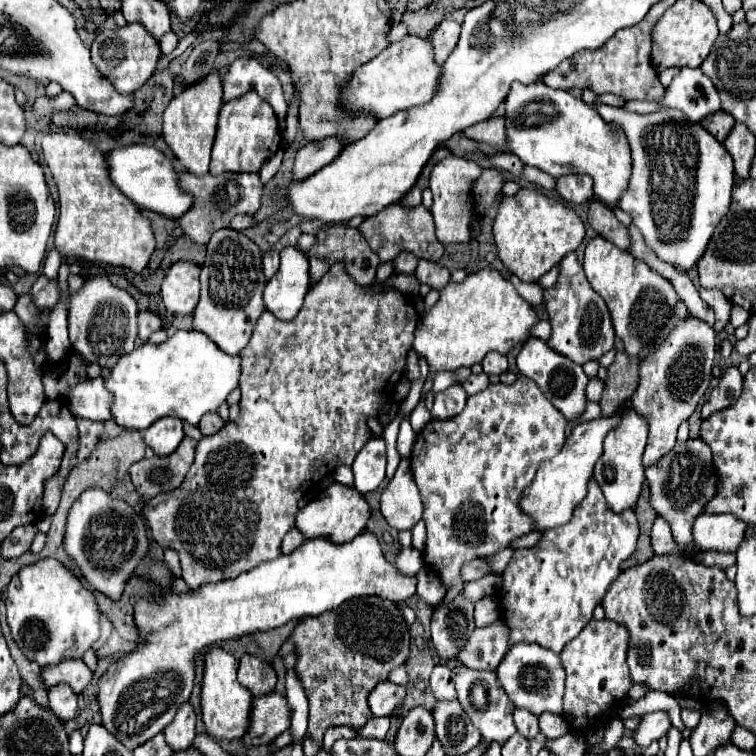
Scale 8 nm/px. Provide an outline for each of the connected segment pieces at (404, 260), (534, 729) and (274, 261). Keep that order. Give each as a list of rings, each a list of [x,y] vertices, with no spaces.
[[[410,252],[398,254],[398,256],[394,258],[394,262],[392,262],[396,274],[414,274],[416,264],[418,264],[418,258],[414,258],[414,254],[410,254]]]
[[[514,710],[514,724],[518,728],[518,732],[526,738],[534,738],[540,730],[538,730],[538,716],[530,714],[528,710]]]
[[[268,250],[268,252],[264,252],[262,268],[264,268],[266,278],[272,278],[272,276],[274,276],[274,272],[278,270],[278,264],[280,264],[280,254],[278,254],[276,250]]]

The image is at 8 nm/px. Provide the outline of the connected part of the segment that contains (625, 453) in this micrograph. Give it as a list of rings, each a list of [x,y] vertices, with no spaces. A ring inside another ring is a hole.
[[[628,404],[622,406],[620,414],[622,422],[618,422],[616,430],[610,430],[610,434],[606,434],[604,452],[594,466],[594,478],[598,480],[606,502],[614,512],[634,508],[644,484],[644,466],[640,466],[640,462],[642,450],[646,448],[646,420],[638,418],[638,414],[634,414],[634,408]]]

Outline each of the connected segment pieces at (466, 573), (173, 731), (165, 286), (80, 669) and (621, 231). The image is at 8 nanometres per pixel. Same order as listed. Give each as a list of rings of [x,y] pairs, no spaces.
[[[478,558],[474,562],[468,562],[466,566],[462,566],[462,580],[464,582],[478,580],[478,578],[482,578],[486,574],[486,570],[488,570],[488,564],[482,558]]]
[[[186,702],[178,708],[174,720],[166,726],[164,736],[166,736],[166,742],[176,752],[186,750],[192,744],[192,740],[196,736],[196,712],[190,702]]]
[[[184,260],[172,264],[162,282],[160,296],[168,312],[192,314],[200,298],[200,266]]]
[[[66,660],[66,662],[58,662],[58,666],[42,668],[40,680],[44,688],[50,688],[58,682],[68,682],[76,692],[82,692],[90,684],[92,672],[82,660]]]
[[[592,202],[590,210],[588,210],[588,220],[600,236],[614,242],[622,250],[630,250],[630,232],[628,232],[628,228],[614,216],[614,212],[606,204]]]

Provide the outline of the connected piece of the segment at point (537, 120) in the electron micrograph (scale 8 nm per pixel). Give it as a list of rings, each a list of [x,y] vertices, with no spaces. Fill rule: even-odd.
[[[514,82],[506,96],[506,148],[486,146],[488,154],[514,154],[522,164],[544,170],[560,178],[568,174],[588,174],[594,180],[594,192],[608,206],[616,206],[620,194],[628,186],[632,160],[626,136],[606,124],[598,112],[574,98],[568,90],[548,88],[544,82],[530,86]]]

